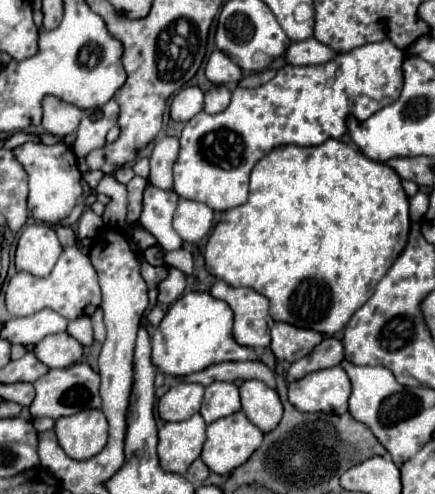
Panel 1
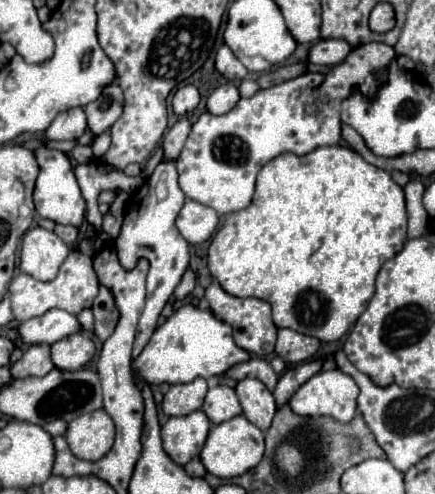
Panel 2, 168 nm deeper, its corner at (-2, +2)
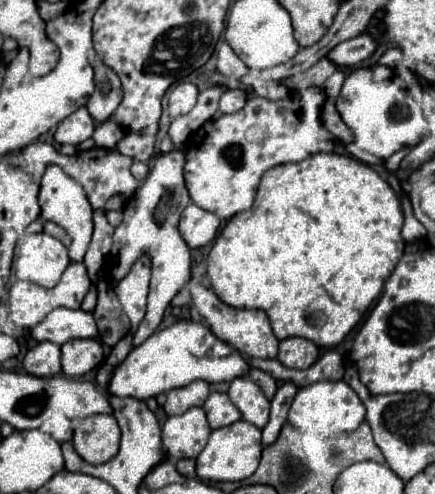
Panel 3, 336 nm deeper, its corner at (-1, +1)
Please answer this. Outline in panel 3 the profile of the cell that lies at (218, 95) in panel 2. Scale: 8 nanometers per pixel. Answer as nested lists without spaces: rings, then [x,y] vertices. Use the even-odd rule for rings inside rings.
[[[228,89],[220,99],[220,113],[236,113],[240,111],[248,101],[248,95],[244,89]]]

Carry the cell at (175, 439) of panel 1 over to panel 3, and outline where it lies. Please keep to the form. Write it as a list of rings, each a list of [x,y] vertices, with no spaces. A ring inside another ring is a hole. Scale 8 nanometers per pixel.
[[[192,407],[182,415],[172,415],[166,419],[162,427],[162,443],[172,459],[196,459],[204,449],[210,431],[212,429],[206,421],[204,409]]]

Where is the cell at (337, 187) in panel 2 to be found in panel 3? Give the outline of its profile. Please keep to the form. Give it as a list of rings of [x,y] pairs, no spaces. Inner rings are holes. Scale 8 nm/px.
[[[316,153],[300,163],[286,163],[286,165],[272,167],[270,171],[266,171],[262,175],[254,205],[250,209],[234,215],[226,223],[222,233],[216,237],[216,241],[208,253],[207,275],[218,299],[222,299],[226,305],[236,307],[236,309],[262,309],[262,311],[266,311],[270,325],[274,329],[274,335],[280,341],[288,339],[288,337],[304,337],[304,339],[314,341],[318,347],[334,348],[334,345],[338,345],[350,333],[352,327],[356,327],[356,323],[370,309],[370,305],[380,297],[384,281],[390,277],[390,271],[394,271],[398,259],[402,257],[406,246],[402,235],[400,235],[402,223],[404,223],[404,213],[402,213],[398,195],[370,165],[360,163],[360,161],[346,157],[346,155]]]

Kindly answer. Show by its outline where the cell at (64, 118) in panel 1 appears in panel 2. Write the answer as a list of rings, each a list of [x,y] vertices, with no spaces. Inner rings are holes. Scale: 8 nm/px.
[[[71,108],[55,116],[51,126],[45,130],[45,136],[51,140],[75,140],[85,132],[85,128],[87,120],[83,108]]]

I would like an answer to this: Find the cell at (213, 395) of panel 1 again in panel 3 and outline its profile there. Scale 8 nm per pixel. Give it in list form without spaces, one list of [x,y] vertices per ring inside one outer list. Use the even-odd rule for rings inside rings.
[[[218,391],[208,395],[208,399],[204,403],[204,411],[206,411],[208,423],[212,429],[226,427],[226,425],[232,425],[242,419],[240,411],[234,407],[230,397],[226,393],[218,393]]]

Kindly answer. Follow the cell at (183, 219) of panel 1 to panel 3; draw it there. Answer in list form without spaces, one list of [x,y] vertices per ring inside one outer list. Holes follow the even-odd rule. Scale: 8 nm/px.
[[[190,203],[180,217],[180,233],[184,237],[184,241],[188,243],[188,247],[204,247],[208,245],[220,227],[220,219],[210,213],[200,209],[198,205]]]

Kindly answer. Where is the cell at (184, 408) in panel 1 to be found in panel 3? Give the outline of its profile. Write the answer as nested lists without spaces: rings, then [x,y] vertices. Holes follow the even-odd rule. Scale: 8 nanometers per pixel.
[[[194,381],[186,387],[180,389],[172,389],[166,395],[166,403],[164,403],[164,411],[168,415],[182,415],[184,411],[188,411],[190,407],[202,407],[202,403],[206,401],[206,397],[210,395],[208,383],[206,381]]]

